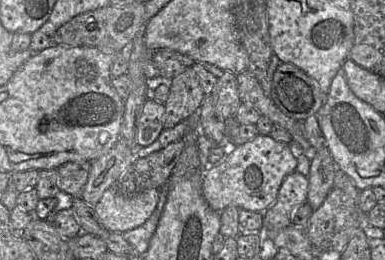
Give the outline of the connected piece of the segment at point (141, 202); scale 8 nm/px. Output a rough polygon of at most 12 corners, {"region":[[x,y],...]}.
{"region":[[111,187],[94,206],[106,230],[149,219],[159,189],[126,196]]}

